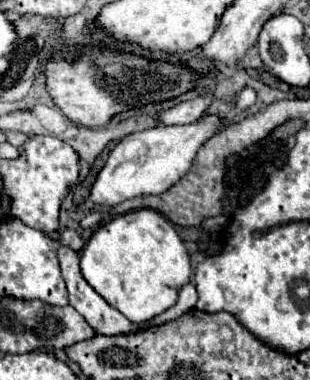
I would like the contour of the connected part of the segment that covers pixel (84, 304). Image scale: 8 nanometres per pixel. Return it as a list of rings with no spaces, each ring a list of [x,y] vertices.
[[[62,246],[58,250],[60,270],[68,288],[70,304],[86,318],[86,322],[94,328],[96,334],[116,336],[116,334],[130,334],[136,332],[136,324],[130,322],[124,314],[112,308],[82,276],[80,272],[80,258],[72,248]]]

